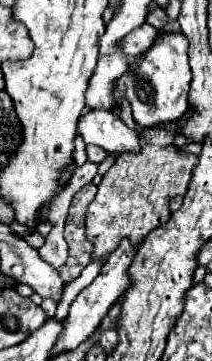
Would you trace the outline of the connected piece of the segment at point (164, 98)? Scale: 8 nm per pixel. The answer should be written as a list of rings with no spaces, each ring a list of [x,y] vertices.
[[[159,34],[151,50],[147,50],[143,62],[139,64],[135,76],[127,72],[123,80],[119,80],[119,88],[115,88],[115,100],[121,104],[127,98],[133,106],[133,118],[143,128],[155,128],[161,124],[173,124],[185,116],[189,110],[187,94],[189,94],[191,70],[187,60],[187,38],[183,34]]]

